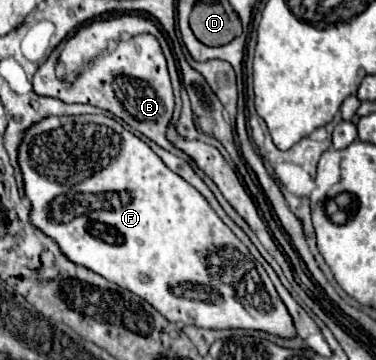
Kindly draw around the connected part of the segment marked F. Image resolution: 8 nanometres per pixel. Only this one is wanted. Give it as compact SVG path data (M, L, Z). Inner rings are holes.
M102 114L42 118L24 130L18 164L24 178L24 196L32 204L28 222L48 234L76 266L84 266L138 294L170 322L214 330L248 328L282 338L296 336L292 318L262 264L254 260L196 188L172 172L146 142L124 130L116 120Z

